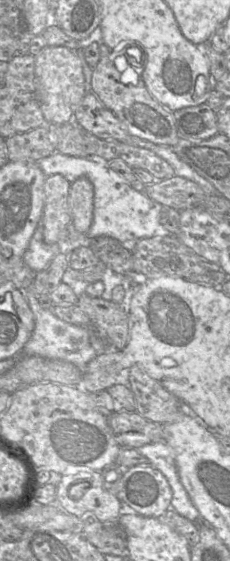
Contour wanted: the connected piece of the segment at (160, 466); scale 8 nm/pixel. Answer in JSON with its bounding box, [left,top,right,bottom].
[136,442,178,505]

